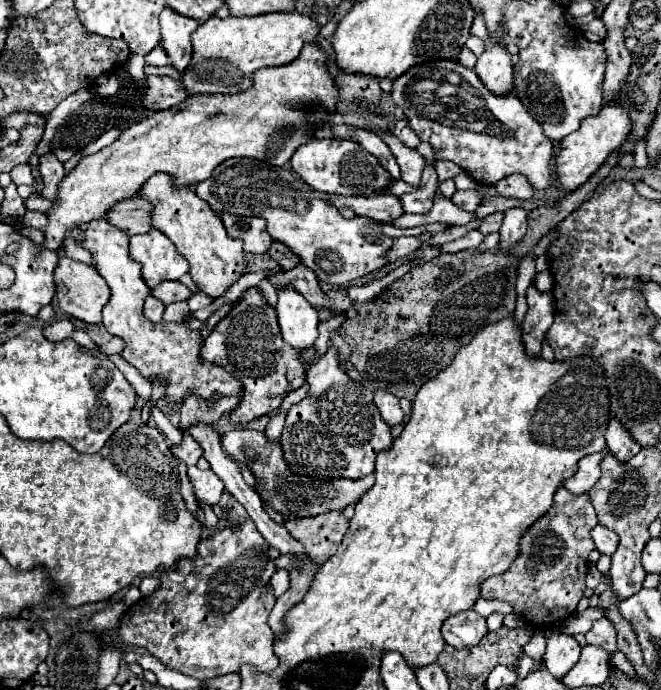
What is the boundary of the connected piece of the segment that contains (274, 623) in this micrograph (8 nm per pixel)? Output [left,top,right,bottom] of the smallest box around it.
[268,556,320,634]

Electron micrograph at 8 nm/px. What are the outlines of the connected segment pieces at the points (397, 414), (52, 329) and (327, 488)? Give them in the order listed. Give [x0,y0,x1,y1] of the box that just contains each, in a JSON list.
[[374,390,404,426],[44,320,74,340],[222,430,374,520]]

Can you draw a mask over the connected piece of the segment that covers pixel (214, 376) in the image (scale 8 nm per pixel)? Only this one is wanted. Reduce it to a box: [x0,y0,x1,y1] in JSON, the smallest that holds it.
[84,220,242,408]

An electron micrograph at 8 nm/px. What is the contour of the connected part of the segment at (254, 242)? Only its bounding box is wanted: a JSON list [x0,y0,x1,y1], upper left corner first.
[222,214,272,254]

